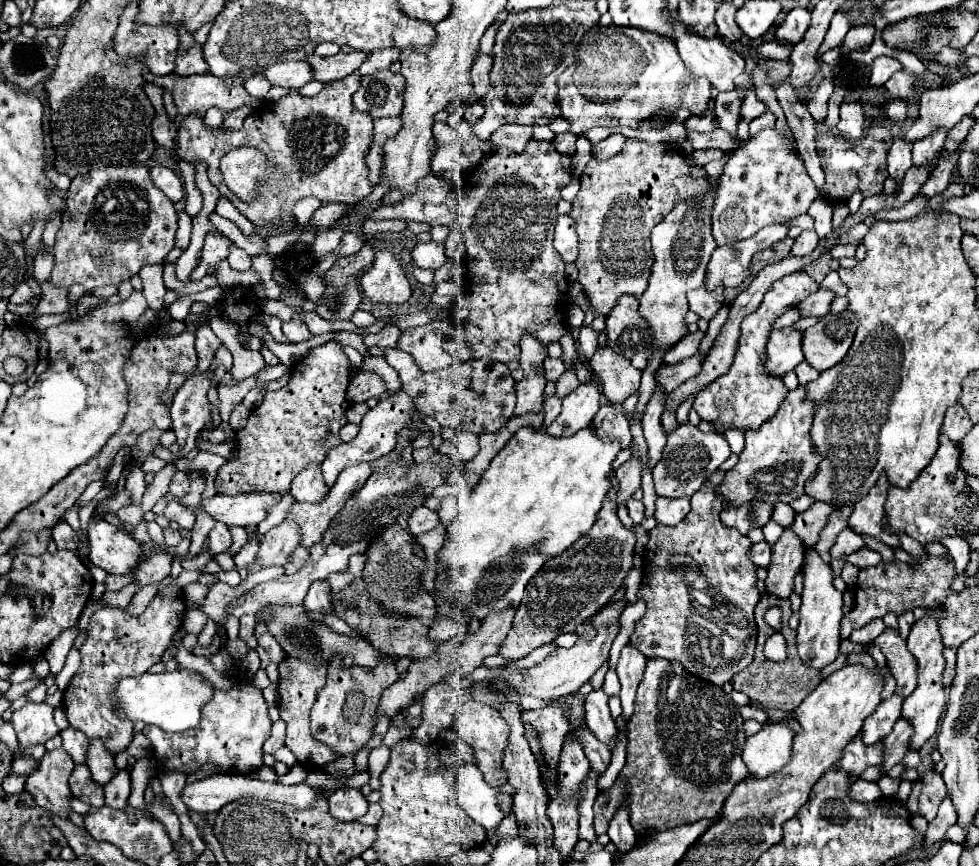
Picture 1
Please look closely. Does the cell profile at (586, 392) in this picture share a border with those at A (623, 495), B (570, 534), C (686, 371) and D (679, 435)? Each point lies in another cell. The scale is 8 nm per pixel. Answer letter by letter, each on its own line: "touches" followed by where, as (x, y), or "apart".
A: apart
B: touches (565, 435)
C: apart
D: apart

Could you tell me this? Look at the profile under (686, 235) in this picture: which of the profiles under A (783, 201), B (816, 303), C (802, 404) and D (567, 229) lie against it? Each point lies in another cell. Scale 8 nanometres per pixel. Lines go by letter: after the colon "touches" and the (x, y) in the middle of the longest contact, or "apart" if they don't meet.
A: touches (711, 219)
B: apart
C: apart
D: apart

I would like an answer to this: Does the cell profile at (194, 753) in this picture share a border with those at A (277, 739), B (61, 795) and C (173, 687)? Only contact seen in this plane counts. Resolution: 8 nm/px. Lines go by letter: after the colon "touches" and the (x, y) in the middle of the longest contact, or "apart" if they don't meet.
A: touches (267, 738)
B: apart
C: touches (188, 729)

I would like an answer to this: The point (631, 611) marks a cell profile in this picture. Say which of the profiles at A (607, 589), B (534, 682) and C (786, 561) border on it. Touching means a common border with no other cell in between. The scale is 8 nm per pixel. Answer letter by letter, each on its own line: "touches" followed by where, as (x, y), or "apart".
A: apart
B: touches (617, 633)
C: apart

